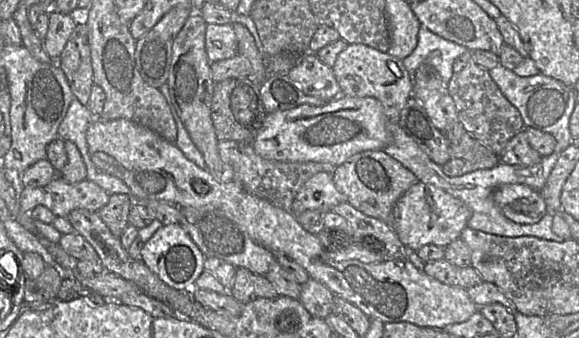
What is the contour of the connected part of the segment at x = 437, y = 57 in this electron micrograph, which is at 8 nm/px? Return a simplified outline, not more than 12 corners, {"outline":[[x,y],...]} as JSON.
{"outline":[[421,26],[414,51],[402,59],[412,77],[423,63],[448,84],[466,47]]}

